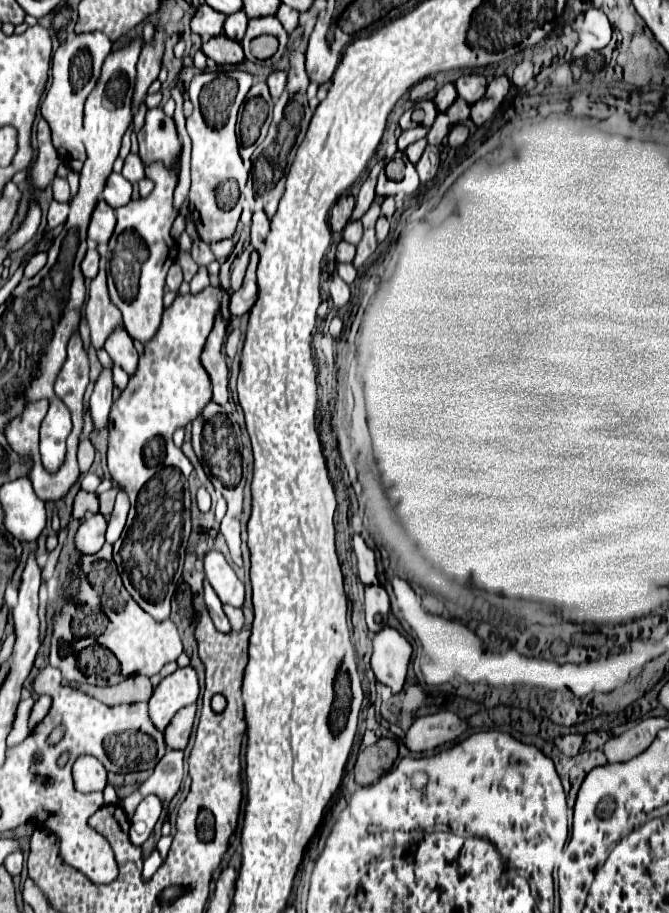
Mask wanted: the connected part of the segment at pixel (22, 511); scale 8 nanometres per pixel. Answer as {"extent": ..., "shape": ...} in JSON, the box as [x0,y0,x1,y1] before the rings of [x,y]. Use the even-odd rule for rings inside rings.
{"extent":[7,478,47,542],"shape":[[[17,478],[15,482],[7,482],[7,494],[9,494],[9,510],[11,510],[11,534],[21,542],[33,542],[43,532],[47,524],[47,512],[45,502],[35,498],[35,492],[31,490],[31,482],[27,478]]]}

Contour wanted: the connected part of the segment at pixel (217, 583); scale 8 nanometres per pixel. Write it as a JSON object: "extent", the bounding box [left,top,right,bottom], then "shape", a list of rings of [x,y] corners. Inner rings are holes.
{"extent":[205,550,245,606],"shape":[[[209,550],[205,554],[205,574],[223,604],[231,604],[231,606],[243,604],[245,586],[237,578],[233,568],[227,564],[227,560],[221,552]]]}

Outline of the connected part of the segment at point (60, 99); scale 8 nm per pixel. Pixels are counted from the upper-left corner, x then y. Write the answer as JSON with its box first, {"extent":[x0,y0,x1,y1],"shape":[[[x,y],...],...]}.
{"extent":[41,32,111,172],"shape":[[[83,32],[77,34],[69,48],[63,44],[53,52],[53,80],[51,88],[41,104],[41,116],[47,120],[51,128],[53,146],[59,152],[61,160],[73,170],[79,172],[85,162],[85,146],[83,146],[83,104],[89,96],[89,92],[95,88],[95,82],[99,78],[103,60],[111,52],[111,40],[99,32]]]}

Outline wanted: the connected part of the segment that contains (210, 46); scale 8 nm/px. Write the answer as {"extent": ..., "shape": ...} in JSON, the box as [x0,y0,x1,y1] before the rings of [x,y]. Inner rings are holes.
{"extent":[203,36,243,64],"shape":[[[215,36],[207,42],[203,42],[203,54],[211,60],[215,60],[217,64],[239,64],[243,62],[243,48],[239,42],[227,38],[227,36]]]}

